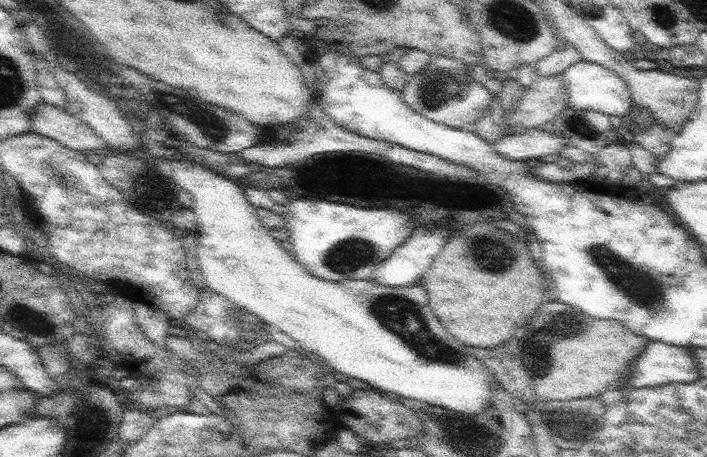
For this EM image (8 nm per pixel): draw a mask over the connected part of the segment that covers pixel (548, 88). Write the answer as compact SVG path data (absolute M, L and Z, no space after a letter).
M563 74L537 78L521 96L515 112L505 114L505 120L513 132L543 128L545 124L551 124L567 108L567 104L569 94Z

